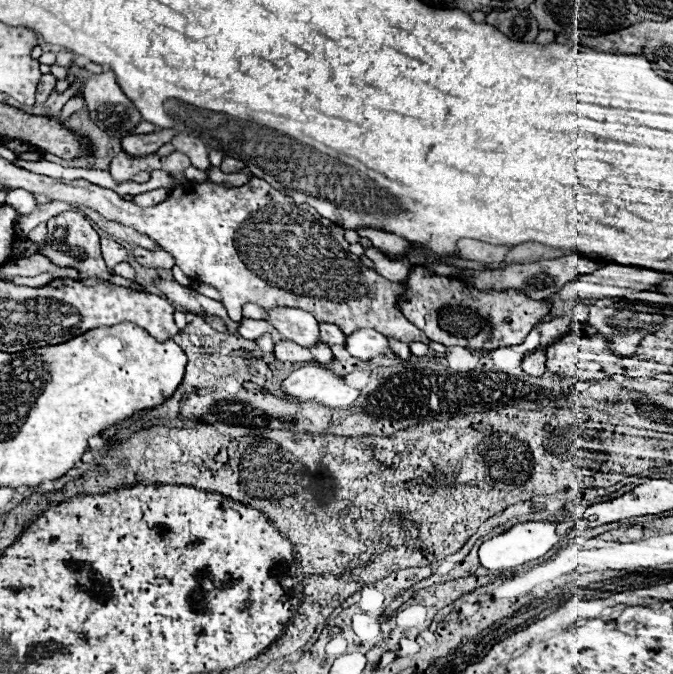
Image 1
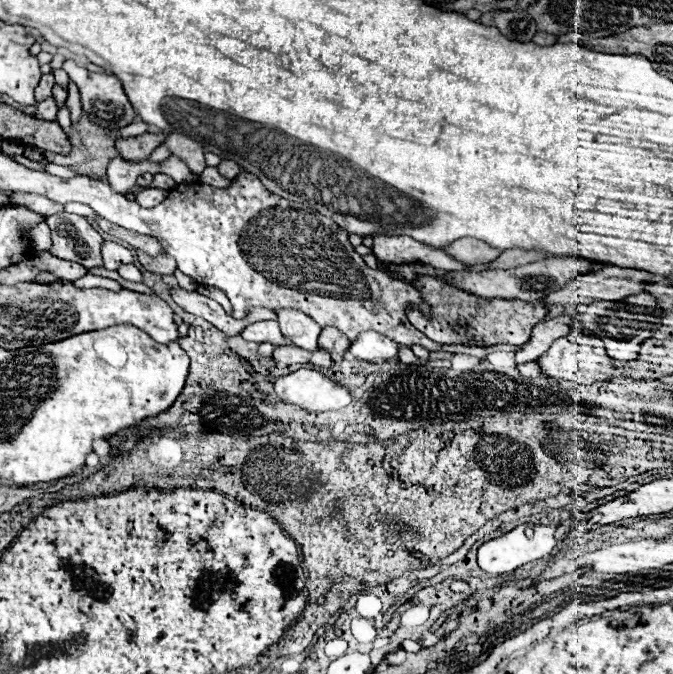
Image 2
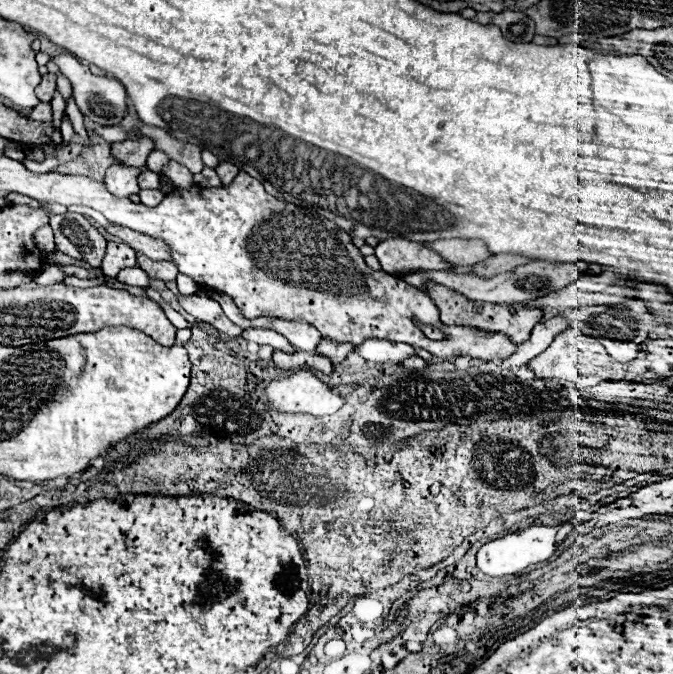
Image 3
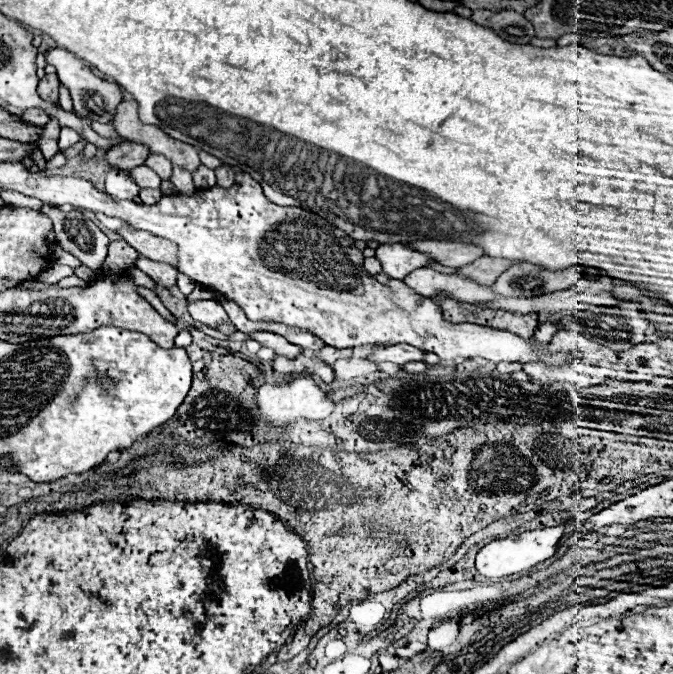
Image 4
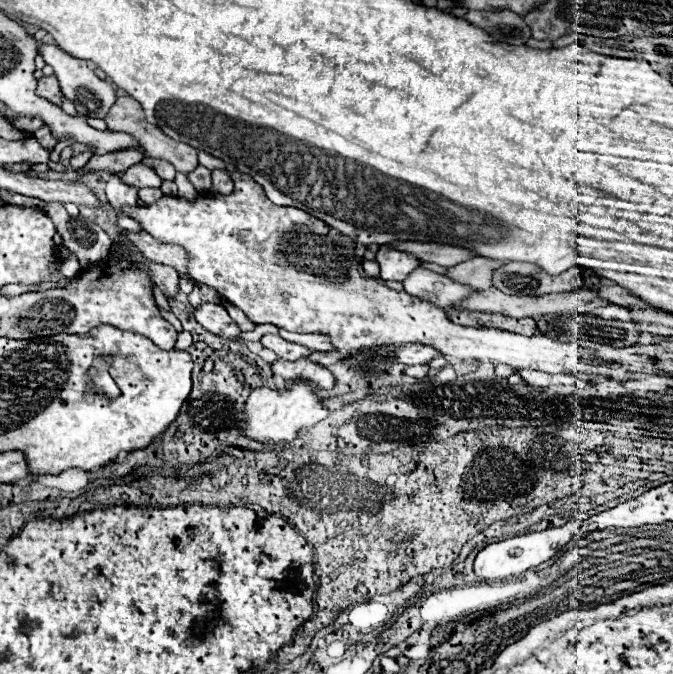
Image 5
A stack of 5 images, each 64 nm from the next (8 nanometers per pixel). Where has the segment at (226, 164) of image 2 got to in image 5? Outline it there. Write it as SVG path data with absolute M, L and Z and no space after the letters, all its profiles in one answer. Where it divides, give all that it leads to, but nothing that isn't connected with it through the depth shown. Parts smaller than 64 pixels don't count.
M212 170L212 188L210 194L222 194L228 196L232 192L232 180L226 170Z

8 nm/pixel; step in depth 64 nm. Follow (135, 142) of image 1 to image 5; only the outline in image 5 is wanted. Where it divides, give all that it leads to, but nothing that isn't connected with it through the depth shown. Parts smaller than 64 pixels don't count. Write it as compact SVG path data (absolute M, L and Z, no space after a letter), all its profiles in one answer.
M120 150L120 152L110 152L110 154L94 154L84 168L78 170L81 173L90 172L90 170L106 170L112 174L122 174L130 166L138 164L144 158L144 150Z

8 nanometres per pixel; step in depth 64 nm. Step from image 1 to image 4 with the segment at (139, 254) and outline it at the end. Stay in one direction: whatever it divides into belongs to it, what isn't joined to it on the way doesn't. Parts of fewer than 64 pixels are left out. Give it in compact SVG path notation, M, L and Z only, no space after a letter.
M138 256L136 268L142 270L144 274L148 274L162 288L170 290L172 286L176 286L176 274L178 274L178 270L174 266L170 266L170 264L154 264L152 260L146 260L144 256Z

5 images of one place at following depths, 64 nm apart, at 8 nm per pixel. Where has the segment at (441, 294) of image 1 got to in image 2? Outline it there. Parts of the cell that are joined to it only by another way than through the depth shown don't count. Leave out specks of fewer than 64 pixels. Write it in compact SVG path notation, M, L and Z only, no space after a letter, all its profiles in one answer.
M418 276L414 280L416 290L432 308L432 318L424 318L418 308L408 310L408 320L424 332L430 340L440 344L512 344L520 346L530 340L532 328L544 320L546 306L530 304L522 300L484 300L480 296L472 296L464 290L448 286L444 280L434 276Z

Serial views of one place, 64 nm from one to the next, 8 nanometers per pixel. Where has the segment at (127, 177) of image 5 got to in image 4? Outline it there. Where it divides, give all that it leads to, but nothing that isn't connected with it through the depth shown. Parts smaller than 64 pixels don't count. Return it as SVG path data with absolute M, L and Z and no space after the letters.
M136 166L130 170L130 178L140 186L140 188L160 188L160 178L158 174L148 168L148 166Z

